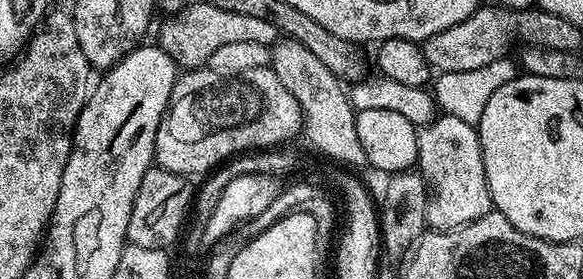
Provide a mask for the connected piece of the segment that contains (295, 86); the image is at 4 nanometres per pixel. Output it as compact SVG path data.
M288 38L278 39L272 45L270 67L284 88L299 102L304 136L330 161L351 168L364 167L368 160L359 141L356 112L350 106L344 83L311 50Z

